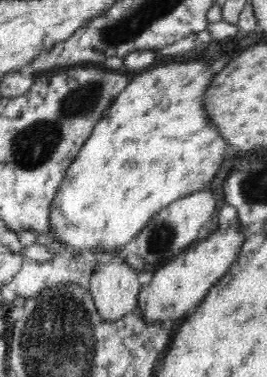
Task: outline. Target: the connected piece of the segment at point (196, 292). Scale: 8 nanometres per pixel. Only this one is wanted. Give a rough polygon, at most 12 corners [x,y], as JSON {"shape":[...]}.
{"shape":[[240,221],[204,235],[153,269],[141,287],[145,323],[196,306],[238,259]]}

